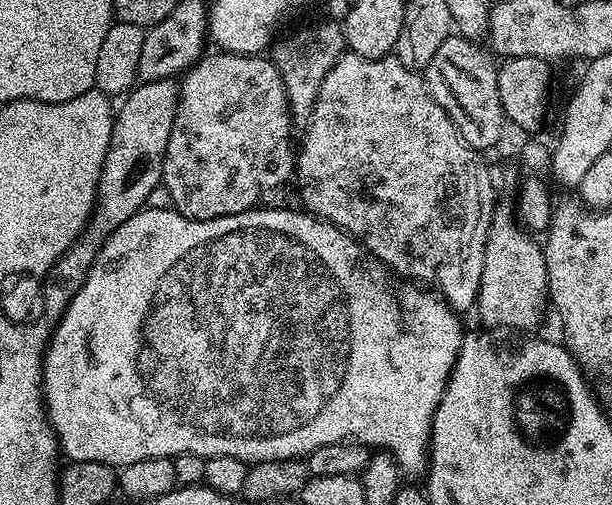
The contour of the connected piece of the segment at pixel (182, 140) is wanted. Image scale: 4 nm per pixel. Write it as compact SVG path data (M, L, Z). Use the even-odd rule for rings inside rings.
M208 53L200 58L178 83L179 103L163 161L161 186L166 197L171 197L170 205L186 218L197 220L213 220L252 209L262 194L277 189L287 177L290 179L297 165L297 146L291 143L291 109L281 72L267 56L215 53L219 54Z

